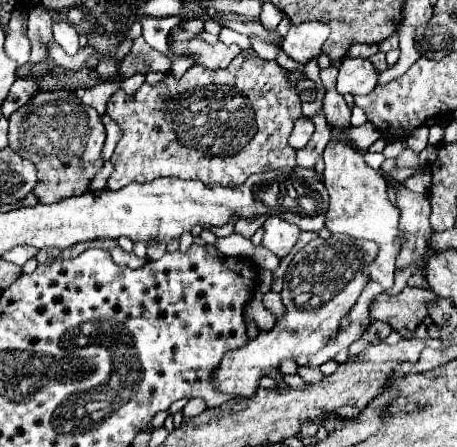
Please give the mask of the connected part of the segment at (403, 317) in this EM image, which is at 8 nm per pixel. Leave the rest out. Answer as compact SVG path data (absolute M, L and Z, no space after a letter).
M405 287L395 297L379 295L371 305L371 317L389 323L403 339L413 339L417 325L429 315L429 307L437 301L431 289Z

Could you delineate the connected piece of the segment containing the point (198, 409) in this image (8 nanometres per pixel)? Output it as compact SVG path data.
M189 399L187 405L183 407L183 417L189 419L189 417L195 417L203 411L205 411L205 401L203 399Z

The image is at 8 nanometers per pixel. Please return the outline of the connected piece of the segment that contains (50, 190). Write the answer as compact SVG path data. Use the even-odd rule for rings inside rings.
M47 91L37 93L9 117L9 147L37 167L39 185L33 193L41 203L59 203L71 195L81 195L103 167L101 149L105 133L91 127L89 117L95 115L87 115L85 111L89 109L71 91ZM77 143L81 145L81 155L77 155Z

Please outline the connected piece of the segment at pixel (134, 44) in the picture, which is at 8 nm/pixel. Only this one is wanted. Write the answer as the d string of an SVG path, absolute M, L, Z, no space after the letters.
M135 37L131 41L129 53L119 63L119 73L121 73L121 81L125 81L135 73L145 73L145 75L151 71L165 73L169 71L169 67L171 67L171 61L163 53L151 49L143 37Z

